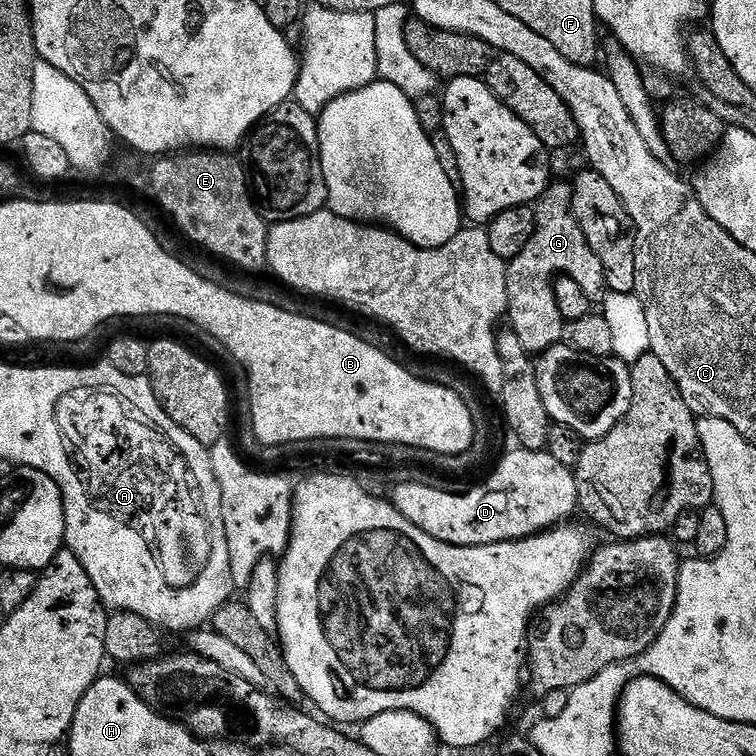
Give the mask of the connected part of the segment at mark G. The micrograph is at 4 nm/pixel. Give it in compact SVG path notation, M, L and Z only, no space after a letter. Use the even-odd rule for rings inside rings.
M549 183L548 188L535 201L536 225L534 238L518 254L518 258L507 261L508 266L508 310L507 315L520 316L526 327L536 324L536 304L555 305L554 281L557 276L569 276L590 294L594 302L603 301L608 292L606 274L598 254L590 246L579 219L572 212L572 190L567 183Z

